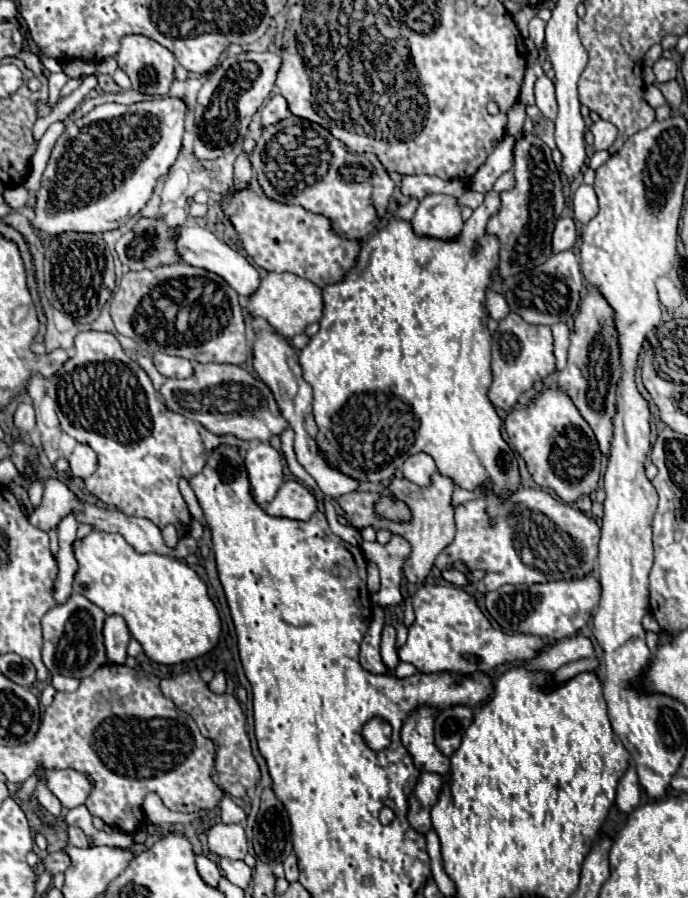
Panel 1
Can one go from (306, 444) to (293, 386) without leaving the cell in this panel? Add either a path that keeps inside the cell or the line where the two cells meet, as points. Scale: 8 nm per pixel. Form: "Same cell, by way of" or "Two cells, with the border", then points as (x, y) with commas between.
Same cell, by way of (289, 409)

